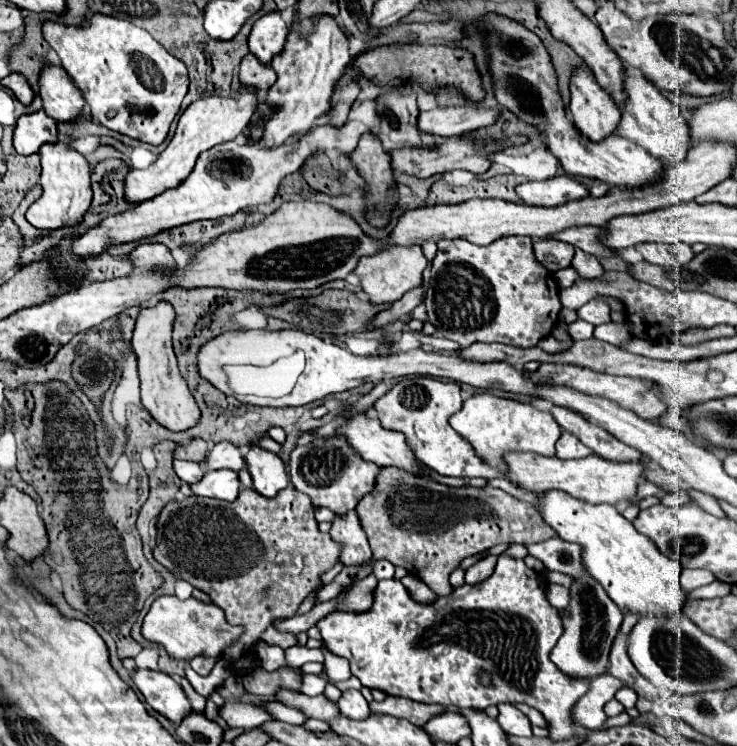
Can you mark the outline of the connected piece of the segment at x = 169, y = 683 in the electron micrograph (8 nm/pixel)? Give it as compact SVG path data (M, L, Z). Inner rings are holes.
M134 669L130 671L130 679L134 687L146 697L146 703L164 717L168 717L172 723L180 723L184 719L184 713L190 713L192 707L182 691L182 687L166 673L154 671L154 669Z

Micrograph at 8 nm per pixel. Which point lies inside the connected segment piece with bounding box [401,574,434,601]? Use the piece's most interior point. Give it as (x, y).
(419, 589)

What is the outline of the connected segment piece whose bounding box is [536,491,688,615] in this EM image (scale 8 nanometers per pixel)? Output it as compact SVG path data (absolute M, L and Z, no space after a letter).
M546 491L536 493L536 509L558 537L582 547L582 565L586 573L604 587L618 607L640 615L682 613L688 595L680 587L680 563L664 557L654 541L638 533L614 505L590 505L564 491Z

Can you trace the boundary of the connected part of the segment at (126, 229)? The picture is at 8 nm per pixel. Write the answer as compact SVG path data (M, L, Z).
M346 121L340 127L332 123L314 127L308 133L304 133L300 139L280 145L280 149L260 149L260 147L238 143L238 141L216 145L198 157L196 169L186 177L184 183L148 201L142 201L136 209L130 209L122 215L108 217L100 225L88 229L88 233L84 233L74 243L74 253L80 257L96 255L108 249L112 241L116 243L138 241L142 237L156 235L158 231L170 229L176 225L192 223L198 219L216 219L222 215L234 215L236 211L252 207L252 205L268 205L274 201L280 181L286 175L298 171L306 163L308 157L320 151L324 153L328 149L338 149L340 153L350 155L364 133L370 133L366 125L358 121Z

